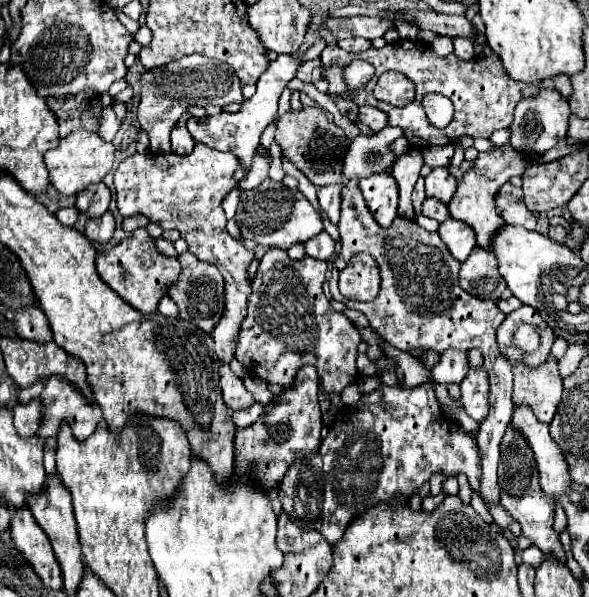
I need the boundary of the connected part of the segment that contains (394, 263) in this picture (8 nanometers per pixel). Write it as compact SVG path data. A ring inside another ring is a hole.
M349 179L349 183L343 185L341 189L341 221L339 221L339 235L341 235L341 253L337 255L335 263L333 263L333 275L329 279L329 287L331 287L331 297L341 301L343 305L347 305L349 309L357 309L363 311L371 323L371 327L393 347L401 349L401 351L411 351L411 349L431 349L437 353L443 353L445 349L459 349L459 351L469 351L469 349L481 349L483 357L485 357L485 369L489 373L489 385L491 385L491 393L489 393L489 413L487 417L479 423L479 435L477 435L477 449L479 449L479 457L481 457L481 497L487 509L491 509L493 505L499 503L499 483L497 483L497 461L499 461L499 443L503 437L503 431L507 429L507 423L511 421L513 415L513 401L511 401L511 391L513 391L513 367L511 363L507 363L507 359L501 355L499 345L497 345L497 327L503 323L505 313L499 311L499 307L493 301L485 301L485 299L477 299L473 295L469 295L467 291L463 291L459 287L459 261L455 261L453 255L449 255L449 249L445 247L445 243L441 241L441 237L437 233L429 233L423 227L417 225L417 221L409 219L409 217L397 217L391 227L383 229L371 215L363 193L359 191L359 179ZM365 251L369 255L375 257L375 261L379 263L381 269L381 289L379 295L369 301L369 303L361 303L361 301L349 301L345 299L339 289L337 289L337 279L339 273L343 271L343 267L347 265L347 261L359 253Z

